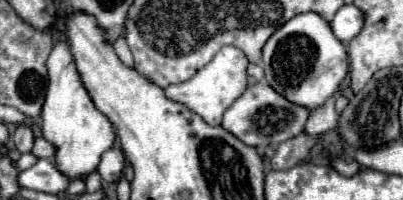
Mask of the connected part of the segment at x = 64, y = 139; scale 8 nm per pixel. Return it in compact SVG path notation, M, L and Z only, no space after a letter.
M59 34L59 40L49 54L47 68L49 88L45 104L41 108L41 134L49 144L55 146L53 164L57 166L57 170L65 174L69 180L79 180L89 172L97 170L103 152L109 150L115 142L115 130L113 124L95 108L85 86L81 84L73 56L69 52L69 44L65 42L63 34Z

